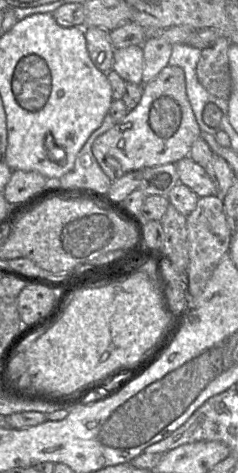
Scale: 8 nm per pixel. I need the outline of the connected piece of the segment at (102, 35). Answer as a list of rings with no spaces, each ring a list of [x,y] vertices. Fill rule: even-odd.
[[[99,27],[84,29],[86,47],[92,63],[103,73],[108,73],[113,67],[114,47],[109,31]]]

